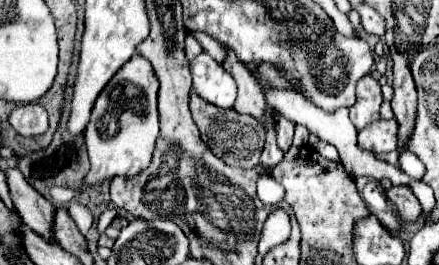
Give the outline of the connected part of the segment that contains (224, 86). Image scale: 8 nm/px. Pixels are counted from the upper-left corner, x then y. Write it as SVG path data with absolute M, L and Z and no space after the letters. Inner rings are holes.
M207 53L197 55L191 61L193 75L193 93L207 103L213 103L221 109L231 109L237 95L235 79Z

